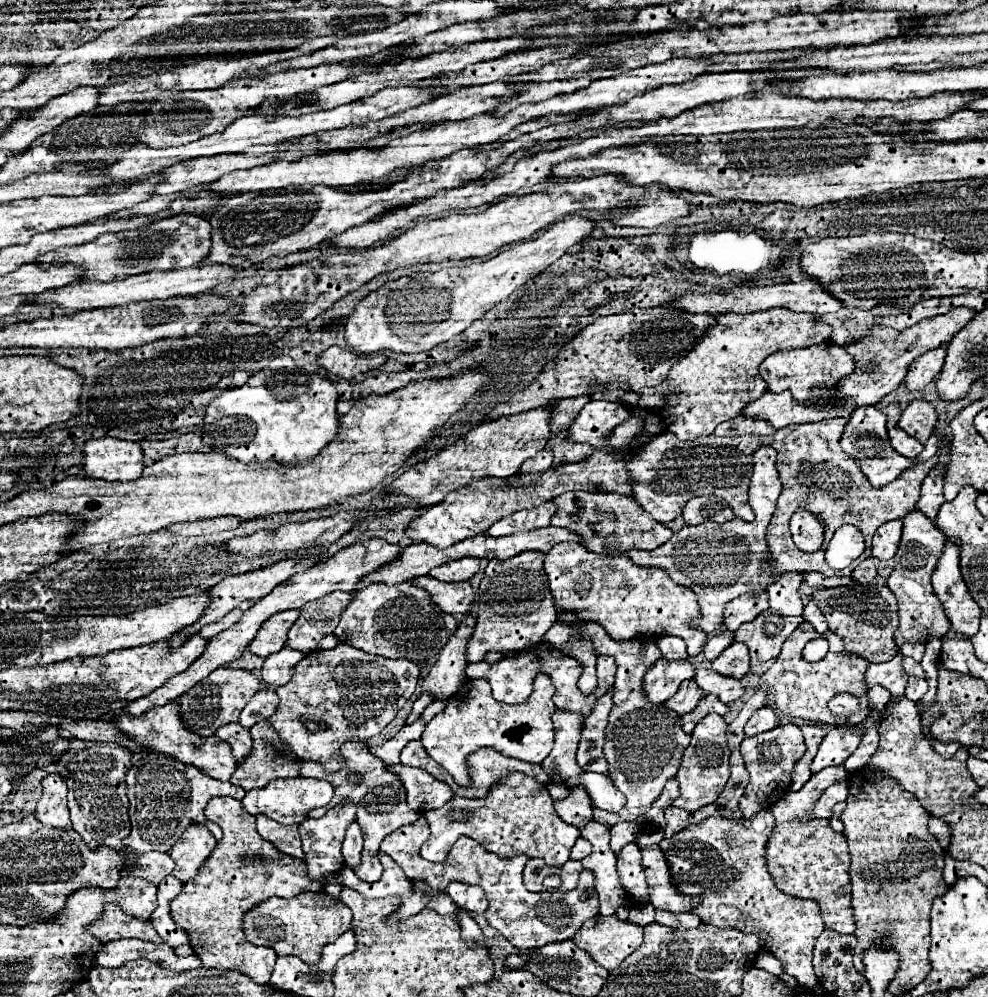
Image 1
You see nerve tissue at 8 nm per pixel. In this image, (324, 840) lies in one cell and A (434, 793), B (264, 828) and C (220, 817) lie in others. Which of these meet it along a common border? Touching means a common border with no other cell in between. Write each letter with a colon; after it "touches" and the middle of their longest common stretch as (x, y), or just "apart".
A: apart
B: touches (301, 841)
C: touches (308, 875)

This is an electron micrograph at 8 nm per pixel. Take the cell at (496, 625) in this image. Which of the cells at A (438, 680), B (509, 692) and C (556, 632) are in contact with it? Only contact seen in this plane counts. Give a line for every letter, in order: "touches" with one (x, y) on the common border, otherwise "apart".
A: touches (469, 638)
B: touches (530, 645)
C: touches (548, 630)

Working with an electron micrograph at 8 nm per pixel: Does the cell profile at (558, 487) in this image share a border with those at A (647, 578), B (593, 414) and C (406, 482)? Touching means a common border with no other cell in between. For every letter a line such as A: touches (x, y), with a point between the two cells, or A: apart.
A: apart
B: touches (613, 430)
C: touches (469, 484)

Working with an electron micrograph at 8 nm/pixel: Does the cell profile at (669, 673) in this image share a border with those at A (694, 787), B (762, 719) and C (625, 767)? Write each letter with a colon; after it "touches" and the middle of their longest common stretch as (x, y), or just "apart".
A: apart
B: apart
C: touches (643, 688)

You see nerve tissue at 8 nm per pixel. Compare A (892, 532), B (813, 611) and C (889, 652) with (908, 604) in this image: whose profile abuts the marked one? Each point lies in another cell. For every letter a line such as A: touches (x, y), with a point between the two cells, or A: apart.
A: touches (899, 540)
B: apart
C: touches (897, 614)

